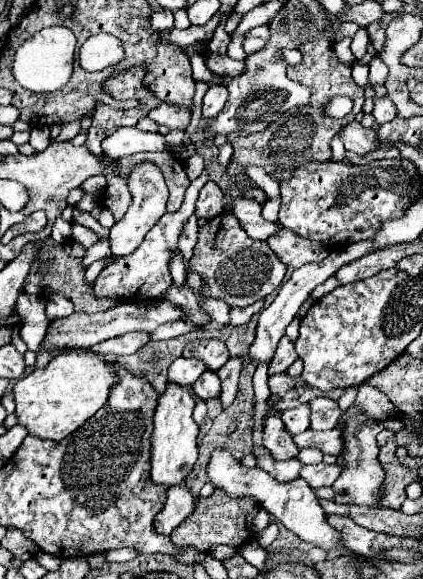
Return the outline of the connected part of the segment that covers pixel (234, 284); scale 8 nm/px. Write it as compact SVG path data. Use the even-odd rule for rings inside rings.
M221 213L199 229L199 239L193 257L189 259L189 271L195 271L201 277L201 297L221 299L229 307L247 307L265 299L283 283L287 265L277 259L267 243L249 239L233 213Z

